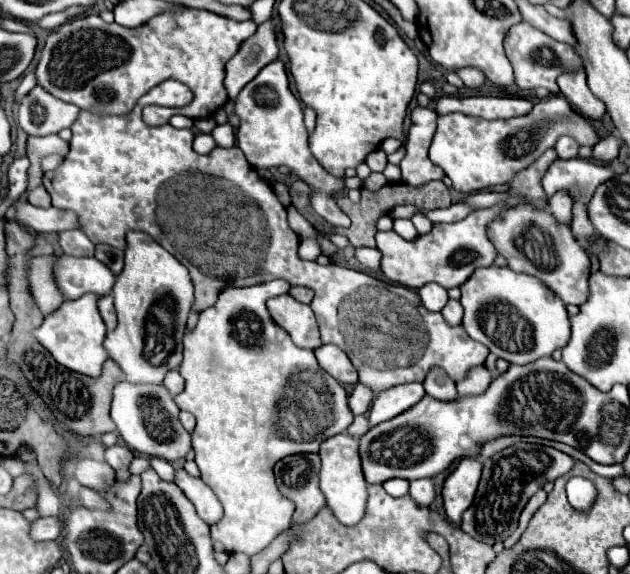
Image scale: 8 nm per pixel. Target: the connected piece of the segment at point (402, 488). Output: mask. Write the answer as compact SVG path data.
M394 478L394 480L388 480L382 484L384 490L394 496L394 498L400 498L400 496L406 496L408 494L408 488L410 488L410 482L408 480L400 480L400 478Z

